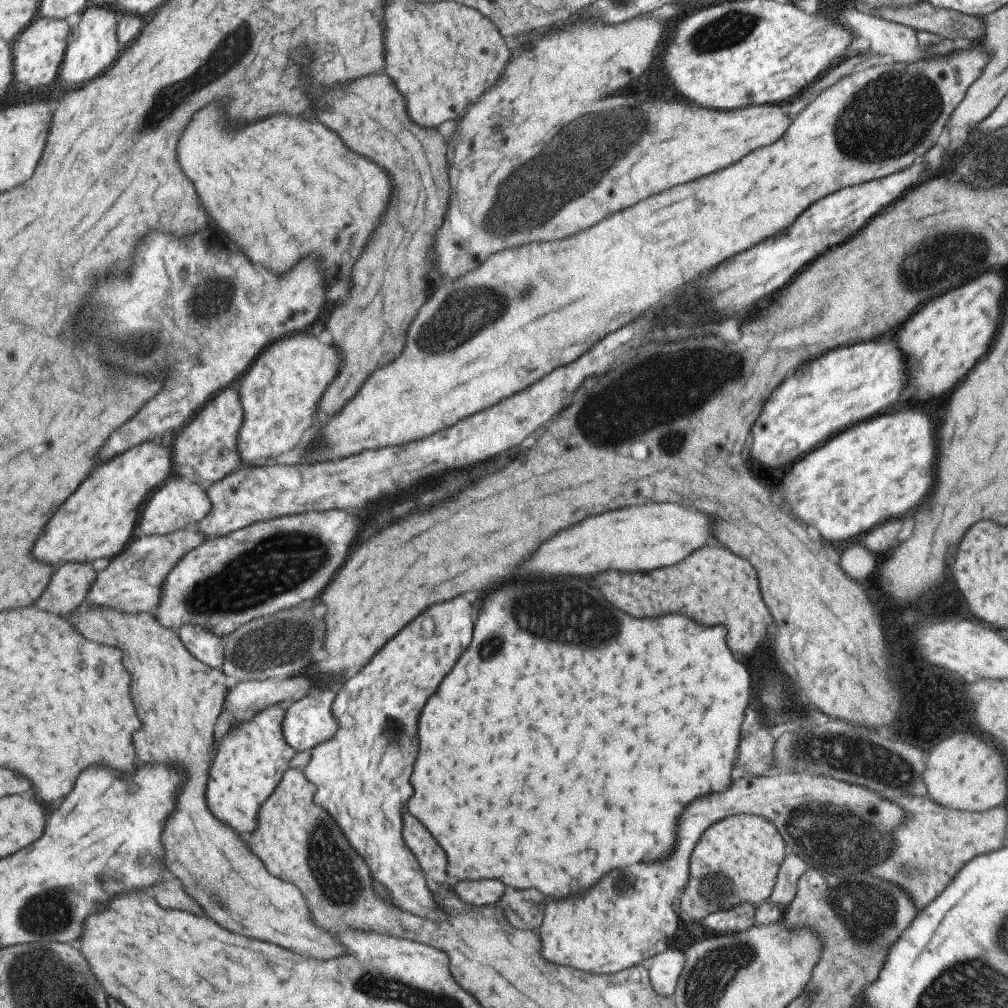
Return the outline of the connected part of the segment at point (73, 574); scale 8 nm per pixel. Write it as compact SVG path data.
M65 564L57 568L47 592L37 600L37 608L67 618L69 612L87 602L97 576L99 572L95 572L89 564Z

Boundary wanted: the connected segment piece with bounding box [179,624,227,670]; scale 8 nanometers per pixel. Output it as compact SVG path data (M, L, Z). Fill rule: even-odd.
M187 624L181 632L181 638L185 642L185 646L205 664L211 664L211 668L223 670L225 662L227 662L227 646L223 646L221 636L217 636L215 632L195 626L195 624Z

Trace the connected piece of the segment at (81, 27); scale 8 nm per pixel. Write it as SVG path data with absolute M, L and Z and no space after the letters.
M89 6L83 12L81 22L73 28L71 40L69 40L69 48L67 48L67 56L63 60L63 68L61 68L61 82L67 88L81 88L83 84L91 82L93 78L101 76L103 72L107 72L119 58L119 20L121 14L117 12L117 6L111 8L99 8L99 6Z

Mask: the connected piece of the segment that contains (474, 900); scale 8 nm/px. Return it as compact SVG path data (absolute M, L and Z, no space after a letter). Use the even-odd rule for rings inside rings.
M481 880L481 882L459 882L455 886L457 894L475 906L497 904L505 894L505 884L501 880Z

